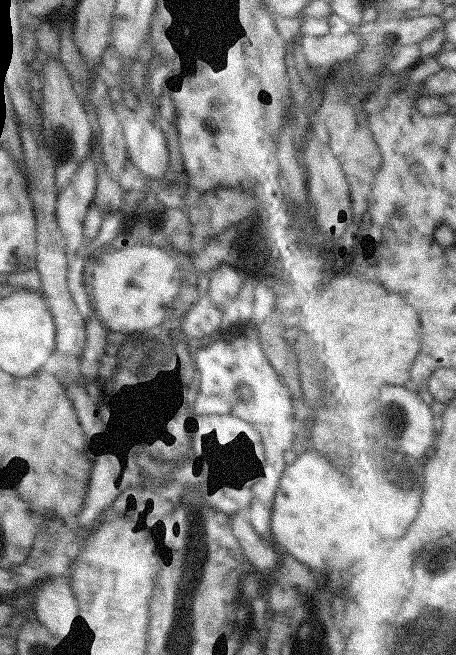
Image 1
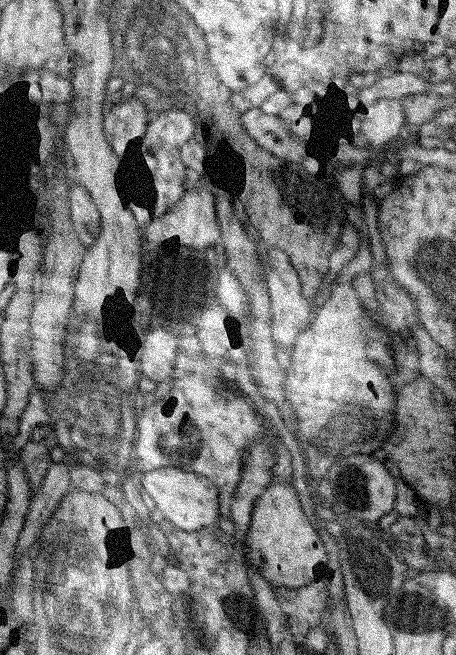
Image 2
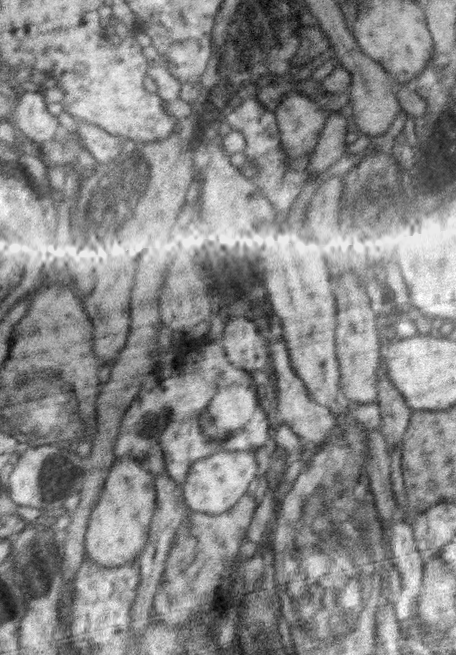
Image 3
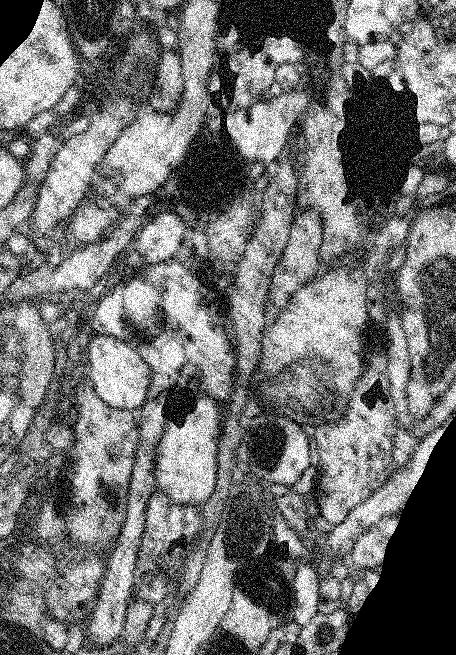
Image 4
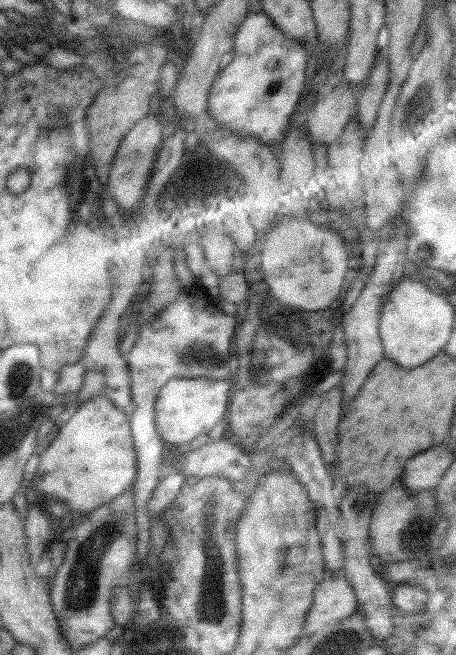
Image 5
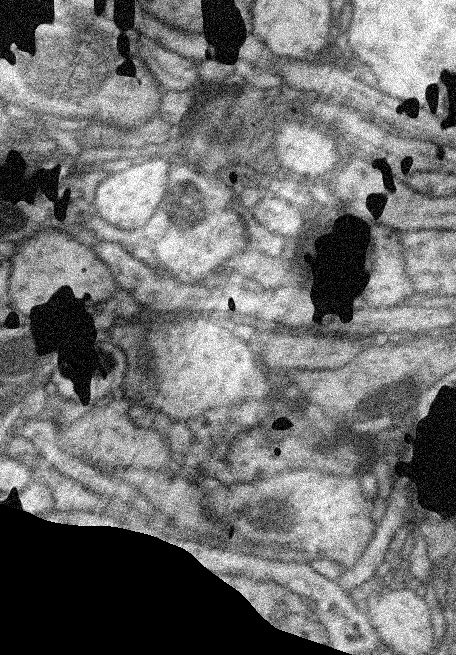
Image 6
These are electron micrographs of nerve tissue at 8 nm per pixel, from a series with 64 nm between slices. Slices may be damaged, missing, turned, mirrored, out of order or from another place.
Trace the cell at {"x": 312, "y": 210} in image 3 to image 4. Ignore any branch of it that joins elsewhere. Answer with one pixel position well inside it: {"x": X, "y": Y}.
{"x": 167, "y": 92}

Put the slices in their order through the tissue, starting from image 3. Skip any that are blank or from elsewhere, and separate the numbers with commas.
3, 4, 2, 6, 5, 1

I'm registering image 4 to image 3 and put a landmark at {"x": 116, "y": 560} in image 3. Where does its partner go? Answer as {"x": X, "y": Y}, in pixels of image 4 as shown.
{"x": 176, "y": 490}

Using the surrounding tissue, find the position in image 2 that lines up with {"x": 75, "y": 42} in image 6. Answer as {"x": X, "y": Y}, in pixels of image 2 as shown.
{"x": 51, "y": 597}

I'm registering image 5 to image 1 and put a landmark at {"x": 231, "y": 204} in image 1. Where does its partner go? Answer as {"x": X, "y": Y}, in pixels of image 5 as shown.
{"x": 242, "y": 161}

